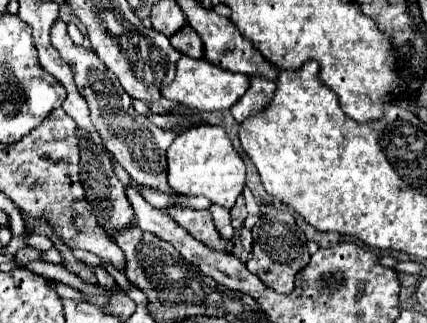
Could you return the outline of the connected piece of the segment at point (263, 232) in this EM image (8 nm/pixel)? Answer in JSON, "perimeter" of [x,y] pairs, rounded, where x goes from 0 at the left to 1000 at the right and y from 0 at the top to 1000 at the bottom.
{"perimeter":[[[614,669],[590,706],[590,731],[595,731],[595,762],[576,817],[581,836],[600,848],[628,892],[656,910],[679,910],[693,885],[693,848],[726,811],[726,780],[717,762],[712,718],[693,700],[684,669],[679,681],[670,681],[665,669],[632,669],[632,675]]]}

